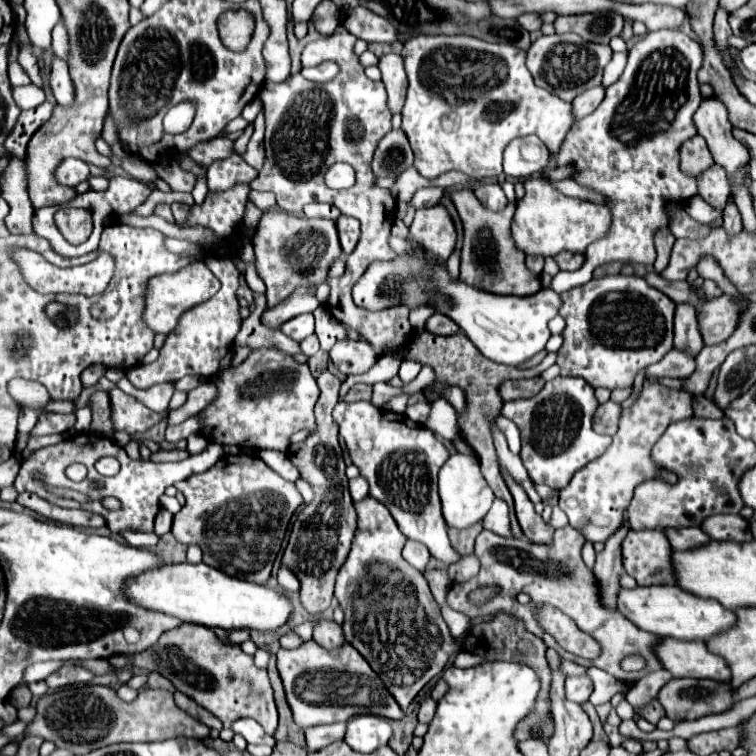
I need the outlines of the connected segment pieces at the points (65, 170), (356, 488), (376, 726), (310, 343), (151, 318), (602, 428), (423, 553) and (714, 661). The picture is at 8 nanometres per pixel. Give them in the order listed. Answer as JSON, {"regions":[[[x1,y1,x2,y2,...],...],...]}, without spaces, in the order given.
{"regions":[[[66,159,58,167,56,177,58,177,58,181,62,181,62,185,76,187,78,183,88,179,88,163,80,161,80,159]],[[362,475,350,479,350,495,354,503,360,503,368,495,368,481]],[[358,715,348,721,344,741,358,753,372,753,382,745,388,745,392,737,392,725,378,715]],[[308,335,306,339,302,339,302,341,300,341,300,347,302,347,302,353,308,355,308,357,312,357,312,355,320,349,316,335]],[[204,263,188,265,186,269,180,269,178,273,172,275,166,273,162,277,154,277,154,281,150,281,150,293,146,297,146,323,150,323,150,329,154,329,154,333,168,335,176,329,182,313,212,299,218,293,218,289,220,281]],[[614,401,600,405,598,413,594,415,594,429,602,435,614,435,618,431,620,413,622,413,622,407]],[[406,541,404,551,402,551,402,557,412,567,416,567,418,571,426,571,428,561,430,561,430,551,422,543,418,543,418,541]],[[664,637,658,643,658,657,674,677,712,679,728,683,732,671,724,657,712,653,704,641,674,641]]]}

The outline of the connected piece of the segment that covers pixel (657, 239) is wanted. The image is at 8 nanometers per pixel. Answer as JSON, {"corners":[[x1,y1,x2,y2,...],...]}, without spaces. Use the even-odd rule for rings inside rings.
{"corners":[[660,227,660,229,654,233,654,245,656,245,656,253,658,253,658,257,656,257,656,261,654,261,654,267,656,267,658,273,668,265,674,241,676,241,676,239,674,239,674,235,670,233,668,227]]}

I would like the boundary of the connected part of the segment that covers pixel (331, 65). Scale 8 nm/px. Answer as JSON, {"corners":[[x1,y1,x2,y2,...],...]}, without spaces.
{"corners":[[326,61,326,63,320,63,316,67,310,67,310,69,302,69,302,75,310,81,316,81,316,83,326,83,326,81,332,81,336,79,336,75,340,73,340,67,334,63,334,61]]}

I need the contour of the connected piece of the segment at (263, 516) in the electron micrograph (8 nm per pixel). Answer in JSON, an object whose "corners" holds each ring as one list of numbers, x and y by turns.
{"corners":[[224,455,214,467,200,475,192,475,178,483,176,489,186,497,186,505,174,515,172,535,184,545,198,545,204,553,204,563,222,569,226,575,242,577,246,581,266,583,276,555,282,549,282,541,294,511,304,503,296,485,282,479,256,455]]}

